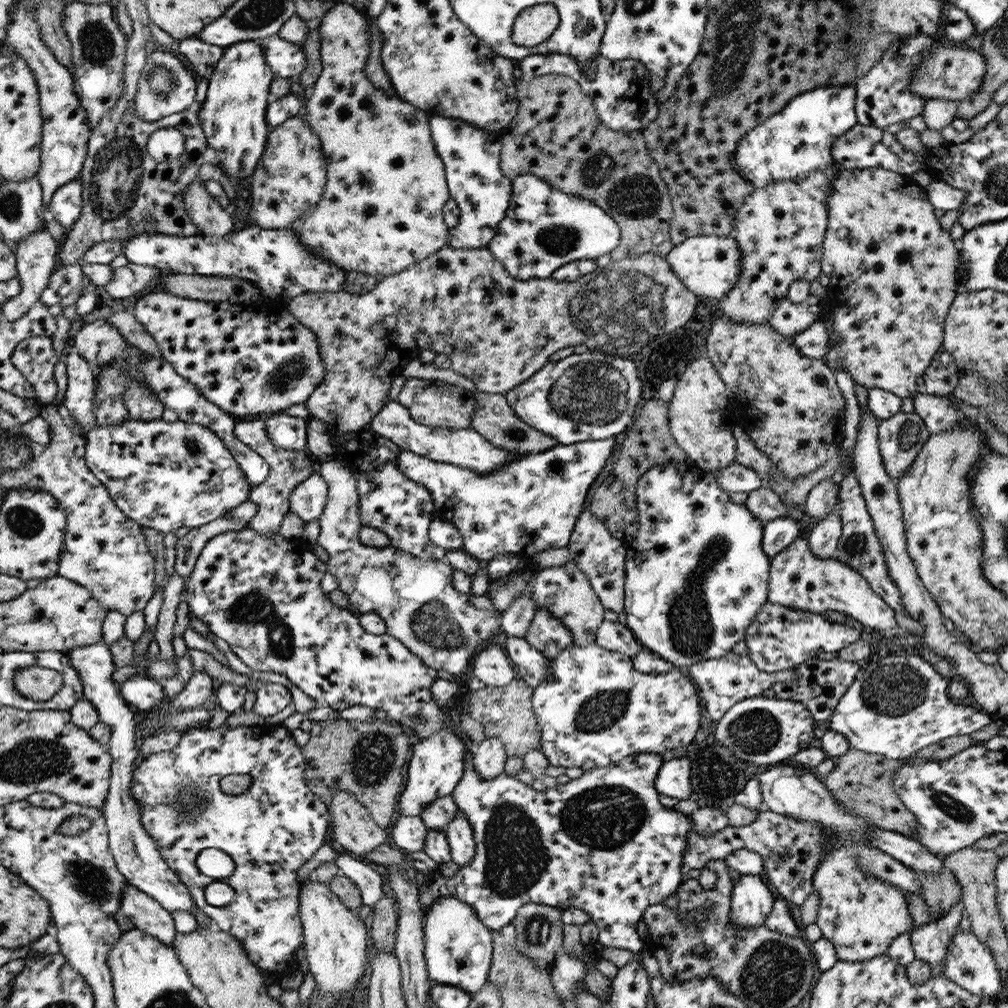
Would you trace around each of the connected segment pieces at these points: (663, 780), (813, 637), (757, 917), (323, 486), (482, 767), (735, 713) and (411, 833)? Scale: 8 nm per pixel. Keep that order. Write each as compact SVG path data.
M673 758L664 761L658 771L655 787L658 794L686 800L690 796L690 762L686 758Z
M766 602L746 629L742 640L746 642L748 656L754 662L754 666L767 673L779 673L802 662L814 660L823 652L837 654L840 650L854 645L858 638L861 638L860 630L845 624L828 622L822 614L802 613L796 609Z
M741 875L734 880L729 919L741 928L758 928L765 924L775 903L762 875Z
M317 471L304 479L290 495L290 511L306 522L319 519L329 500L329 483Z
M485 737L473 753L475 770L483 779L491 779L504 771L507 754L505 746L498 737Z
M758 695L743 698L727 711L718 721L716 740L738 760L754 766L781 764L786 758L816 744L815 721L810 710L802 702Z
M401 816L392 828L394 844L407 852L423 850L429 829L419 816Z

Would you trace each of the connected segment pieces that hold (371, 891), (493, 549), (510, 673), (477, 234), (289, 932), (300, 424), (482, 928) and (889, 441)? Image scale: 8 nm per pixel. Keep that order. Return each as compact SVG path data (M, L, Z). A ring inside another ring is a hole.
M339 853L334 864L338 867L340 874L347 876L358 887L363 904L373 908L383 897L383 877L372 870L366 861L349 853Z
M615 437L586 440L569 445L557 444L539 453L521 453L519 457L486 474L445 462L436 462L424 455L402 451L397 465L406 478L425 486L436 503L436 515L450 521L463 538L463 550L485 563L497 554L517 554L524 550L542 552L550 548L564 548L572 540L573 528L587 510L592 486L604 474L606 462L617 447Z
M494 642L478 650L478 654L474 656L472 672L491 687L506 686L518 678L513 662L508 658L505 649Z
M458 118L429 120L434 146L445 164L449 193L460 208L459 223L450 229L450 248L487 248L496 237L513 195L513 186L500 170L502 132L486 132Z
M224 724L210 730L208 725L202 725L182 733L174 750L139 758L131 786L132 796L139 802L143 827L155 840L166 865L191 892L195 906L216 920L223 931L234 935L256 966L279 978L289 976L292 967L298 967L295 952L305 942L300 915L301 884L296 871L324 844L330 824L329 808L306 783L306 768L304 752L296 745L290 730L283 726L265 724L230 729ZM229 774L249 774L253 783L242 794L224 794L219 782ZM205 848L219 848L234 862L234 872L220 879L235 890L229 906L216 907L205 900L206 886L216 880L201 874L196 867L197 856Z
M277 413L264 421L267 435L274 446L284 450L306 451L307 424L306 420L286 413Z
M438 897L427 908L423 933L428 976L434 984L457 986L474 994L488 982L492 968L493 933L479 919L473 906L458 897Z
M900 412L888 420L879 421L879 451L892 480L899 481L929 435L926 423L916 413Z

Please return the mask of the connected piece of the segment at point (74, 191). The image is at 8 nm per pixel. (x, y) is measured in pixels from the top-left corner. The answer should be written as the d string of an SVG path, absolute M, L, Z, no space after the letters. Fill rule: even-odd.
M72 180L60 186L46 209L50 210L54 220L58 220L66 229L76 225L83 209L83 186L80 180Z

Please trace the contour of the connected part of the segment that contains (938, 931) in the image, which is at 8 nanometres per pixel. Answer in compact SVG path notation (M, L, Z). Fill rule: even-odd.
M959 900L941 919L914 927L910 932L915 957L930 965L933 976L942 975L945 970L949 944L963 915L963 904Z

